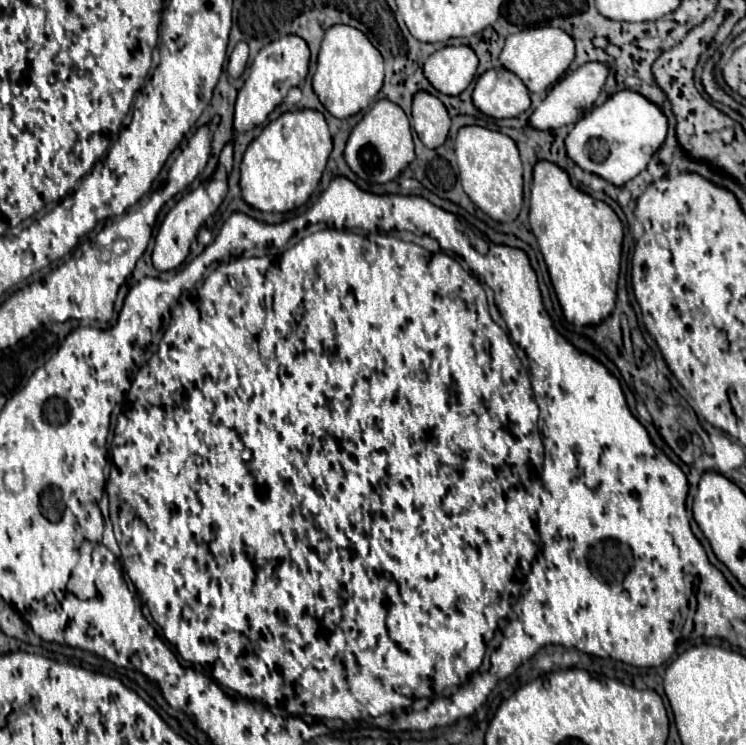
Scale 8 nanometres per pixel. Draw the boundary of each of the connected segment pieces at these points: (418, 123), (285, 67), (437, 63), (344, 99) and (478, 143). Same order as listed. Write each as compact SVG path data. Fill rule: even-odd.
M419 92L413 100L413 128L427 148L439 148L449 134L451 118L443 102L429 92Z
M283 36L265 48L259 50L255 56L249 78L245 80L243 88L239 90L237 102L235 102L235 126L245 126L245 130L251 130L267 120L267 116L275 110L275 106L287 96L289 88L299 86L309 70L309 46L299 36Z
M469 46L441 48L427 58L427 64L423 64L423 72L431 86L447 96L461 94L471 84L475 70L477 56Z
M331 26L321 42L317 70L313 76L313 90L327 112L335 118L349 118L369 106L383 86L383 58L379 50L351 26Z
M465 126L455 140L461 184L475 206L497 222L513 222L523 208L523 166L515 142L495 130Z

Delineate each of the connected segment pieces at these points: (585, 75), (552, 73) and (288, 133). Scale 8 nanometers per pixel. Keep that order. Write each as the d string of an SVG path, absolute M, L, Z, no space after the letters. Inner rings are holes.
M599 62L583 64L575 72L569 72L563 80L559 80L547 92L545 100L533 110L533 114L529 118L529 124L537 130L557 130L557 128L563 128L567 124L577 122L583 116L583 112L593 106L601 88L605 86L605 82L607 82L607 66L605 64L599 64Z
M553 26L529 28L517 34L511 34L499 54L501 66L513 72L515 76L519 76L521 82L527 86L527 90L535 94L551 88L569 68L573 58L575 58L575 42L571 40L571 36L567 36L567 32Z
M317 110L285 112L269 122L247 146L241 162L243 200L261 212L291 212L303 206L317 188L333 142L327 122Z

